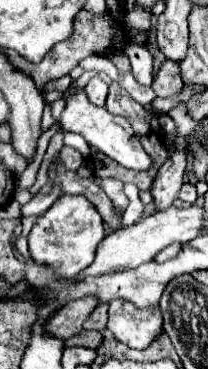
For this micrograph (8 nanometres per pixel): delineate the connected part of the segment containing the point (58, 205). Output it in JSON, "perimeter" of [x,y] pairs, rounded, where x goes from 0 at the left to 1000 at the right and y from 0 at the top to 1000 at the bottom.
{"perimeter":[[[303,526],[207,585],[178,591],[178,607],[139,634],[139,683],[168,710],[255,721],[293,753],[361,753],[447,715],[466,667],[505,640],[505,602],[466,564],[389,526]]]}

